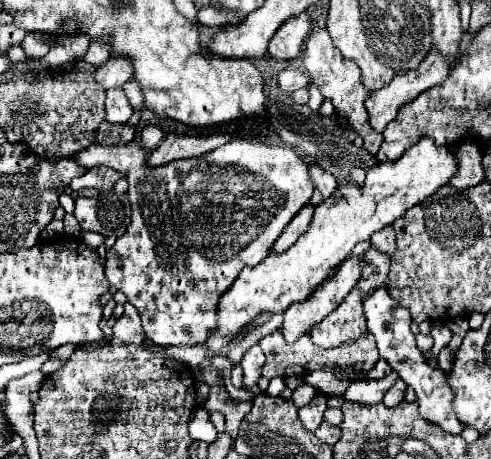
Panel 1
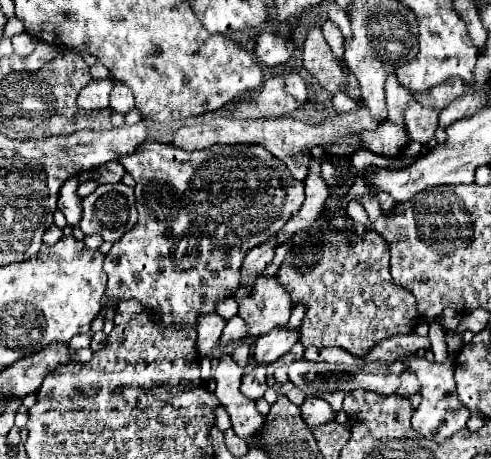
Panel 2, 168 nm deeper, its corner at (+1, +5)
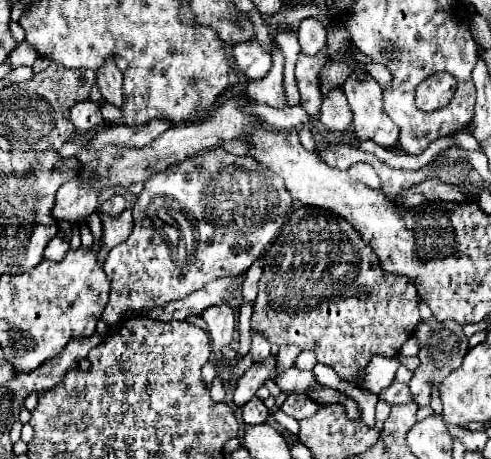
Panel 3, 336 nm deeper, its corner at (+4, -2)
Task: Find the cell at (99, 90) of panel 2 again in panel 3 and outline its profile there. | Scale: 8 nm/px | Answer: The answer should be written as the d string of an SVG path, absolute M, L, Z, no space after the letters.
M81 101L77 103L71 113L69 113L69 119L71 123L77 127L77 131L81 129L91 129L91 127L97 127L101 125L103 121L103 115L99 113L101 111L101 103L95 103L95 101Z

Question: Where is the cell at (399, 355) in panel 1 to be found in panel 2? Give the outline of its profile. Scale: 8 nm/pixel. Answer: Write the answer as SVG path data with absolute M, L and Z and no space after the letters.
M416 354L412 356L404 356L402 358L404 364L408 364L408 370L416 374L416 378L422 384L422 402L416 408L414 416L412 416L412 428L434 442L444 442L448 440L452 434L456 434L458 430L466 428L466 422L470 418L470 412L460 410L460 400L456 394L456 384L454 384L454 362L448 358L444 364L436 364L436 362L428 362L426 358L418 358Z

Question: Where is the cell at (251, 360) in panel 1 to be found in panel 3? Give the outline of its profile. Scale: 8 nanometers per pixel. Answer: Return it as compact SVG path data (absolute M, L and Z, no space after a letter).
M255 395L249 403L245 403L241 407L241 415L243 415L243 421L245 423L265 423L267 419L267 407L265 403Z

